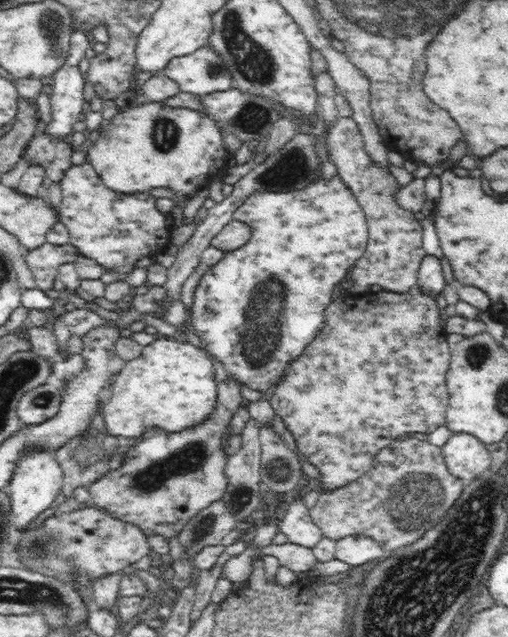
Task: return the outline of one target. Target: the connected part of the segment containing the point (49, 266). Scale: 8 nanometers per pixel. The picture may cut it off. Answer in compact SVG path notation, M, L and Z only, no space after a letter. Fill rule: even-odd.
M46 243L35 251L29 251L25 258L26 265L38 284L37 289L45 293L54 288L60 267L66 263L75 263L79 252L71 244L56 246Z

